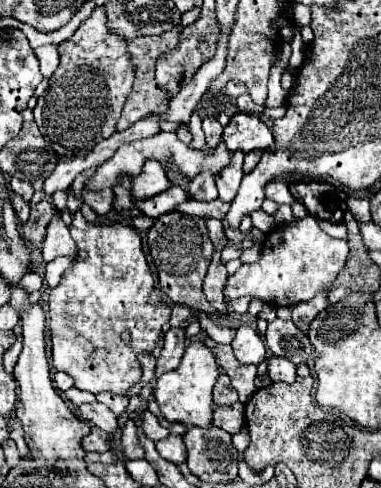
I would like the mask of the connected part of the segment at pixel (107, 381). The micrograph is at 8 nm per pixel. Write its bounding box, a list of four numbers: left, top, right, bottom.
[49,212,171,394]

